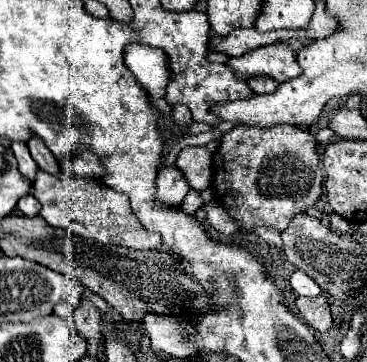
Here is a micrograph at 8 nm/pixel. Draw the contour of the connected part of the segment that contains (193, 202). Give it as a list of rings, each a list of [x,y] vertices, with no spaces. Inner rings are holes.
[[[191,189],[186,197],[183,199],[180,208],[190,215],[194,215],[198,208],[204,204],[203,200],[199,196],[199,192]]]

